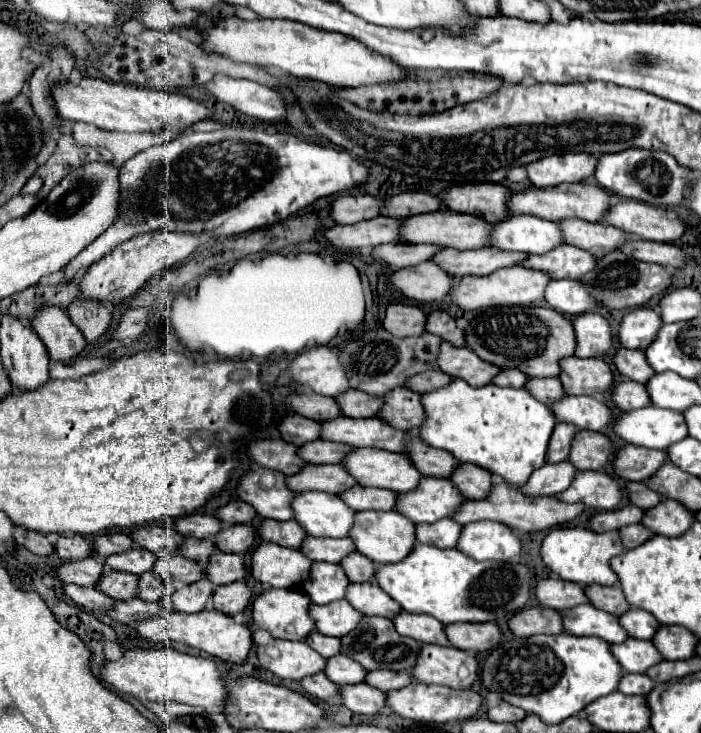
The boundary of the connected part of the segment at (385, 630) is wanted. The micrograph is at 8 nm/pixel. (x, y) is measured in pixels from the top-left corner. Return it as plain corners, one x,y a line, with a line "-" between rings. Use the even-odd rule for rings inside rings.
365,617
363,623
351,631
349,635
345,635
341,639
343,643
343,655
355,659
357,663
361,663
367,671
375,671
375,669
395,669
395,671
411,671
417,663
421,645
415,639
403,637
395,631
395,625
391,619
385,617

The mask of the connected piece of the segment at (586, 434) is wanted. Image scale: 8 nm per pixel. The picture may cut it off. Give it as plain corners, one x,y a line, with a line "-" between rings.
577,431
571,449
571,463
579,469
603,469
613,459
613,441
597,431

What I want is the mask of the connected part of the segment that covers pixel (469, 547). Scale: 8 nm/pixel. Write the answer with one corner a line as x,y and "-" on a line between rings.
475,521
463,527
463,539
459,539
459,551
473,557
475,561
509,561
521,553
521,541
515,531
499,521

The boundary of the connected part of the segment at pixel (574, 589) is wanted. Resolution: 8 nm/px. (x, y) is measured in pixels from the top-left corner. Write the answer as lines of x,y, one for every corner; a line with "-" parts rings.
551,577
537,583
535,595
543,607
551,607
557,611
589,603
583,585
563,579
551,579

